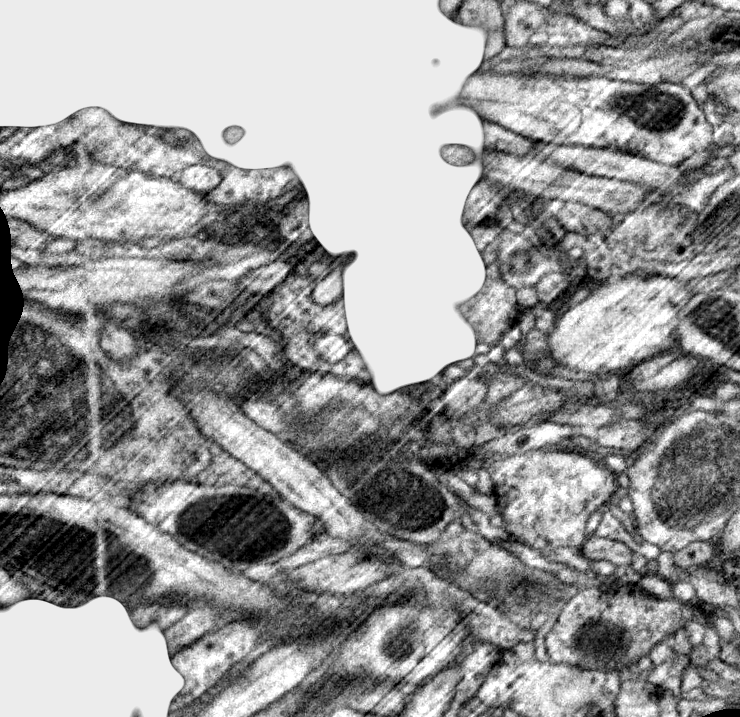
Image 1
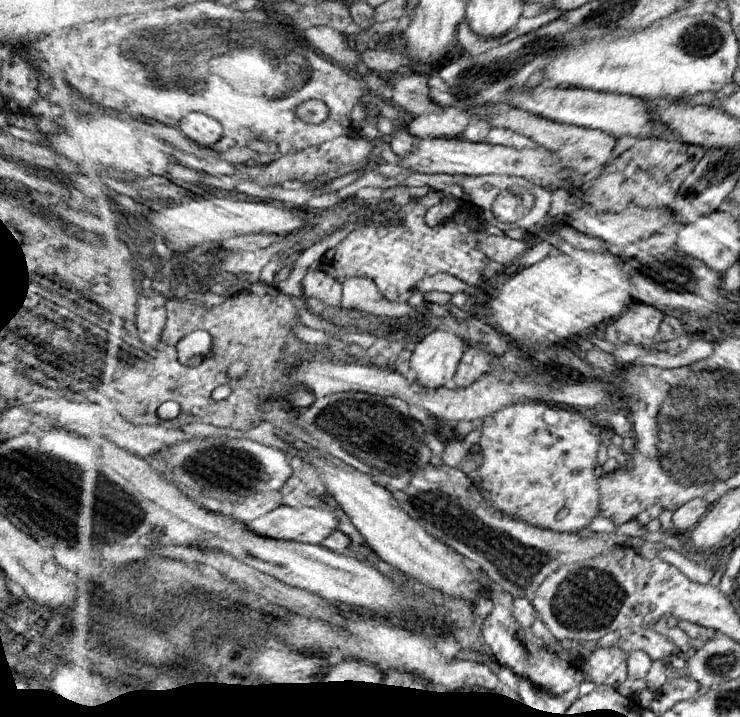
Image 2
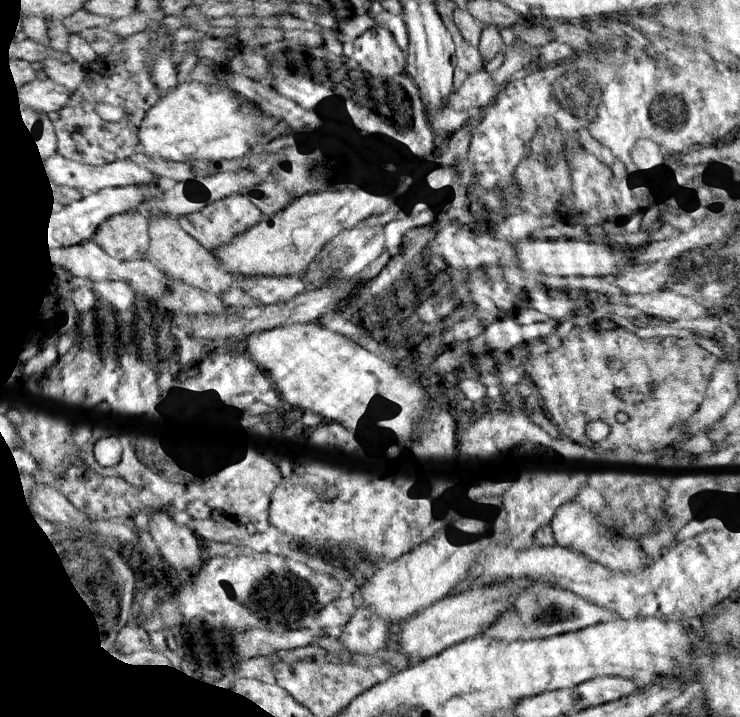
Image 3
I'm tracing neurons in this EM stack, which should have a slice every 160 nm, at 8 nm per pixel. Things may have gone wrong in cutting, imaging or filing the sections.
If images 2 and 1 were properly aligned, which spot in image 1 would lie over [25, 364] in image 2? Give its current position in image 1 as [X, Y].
[7, 425]

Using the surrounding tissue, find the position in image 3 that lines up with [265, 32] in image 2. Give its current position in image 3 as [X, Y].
[582, 48]

